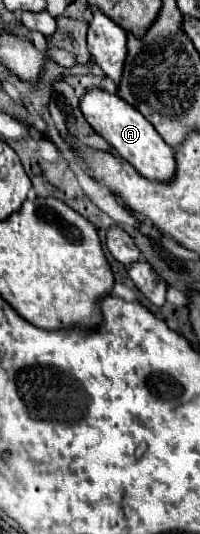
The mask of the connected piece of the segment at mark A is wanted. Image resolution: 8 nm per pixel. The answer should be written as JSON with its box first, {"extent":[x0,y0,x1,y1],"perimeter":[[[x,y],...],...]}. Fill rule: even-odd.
{"extent":[80,88,174,182],"perimeter":[[[90,88],[80,100],[80,110],[84,112],[88,124],[92,124],[92,128],[96,128],[96,132],[100,132],[100,136],[104,136],[104,140],[108,140],[108,144],[142,176],[160,182],[170,180],[174,176],[174,150],[158,136],[152,124],[140,112],[136,112],[136,108],[132,108],[126,100],[102,88]]]}

